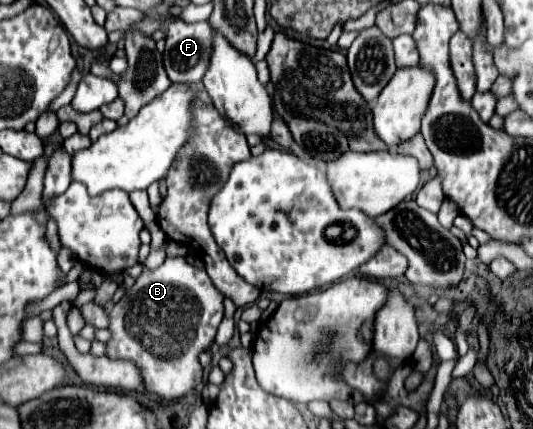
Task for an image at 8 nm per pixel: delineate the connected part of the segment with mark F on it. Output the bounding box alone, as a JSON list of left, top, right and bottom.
[163,21,211,83]

